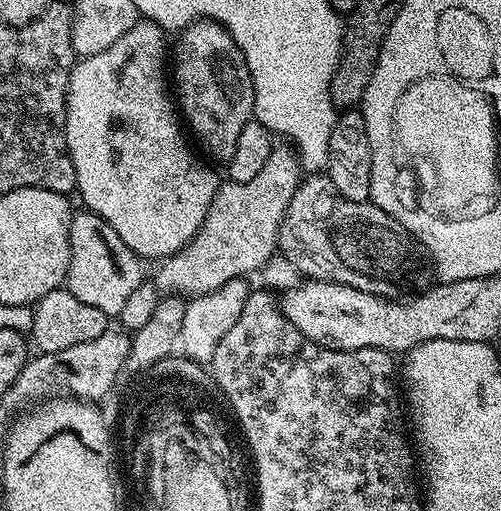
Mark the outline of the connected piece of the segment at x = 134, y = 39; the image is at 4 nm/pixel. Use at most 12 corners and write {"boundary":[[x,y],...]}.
{"boundary":[[140,19],[66,88],[77,196],[140,259],[220,184]]}

